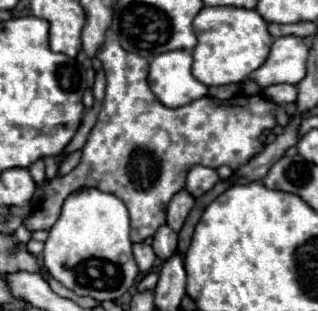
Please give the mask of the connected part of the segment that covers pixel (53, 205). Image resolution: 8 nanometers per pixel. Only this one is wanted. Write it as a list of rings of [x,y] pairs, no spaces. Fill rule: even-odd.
[[[107,30],[103,46],[97,50],[97,58],[103,62],[105,74],[109,74],[105,98],[101,104],[101,112],[97,116],[97,124],[91,130],[87,144],[83,146],[81,162],[61,178],[53,178],[51,182],[45,182],[43,186],[43,202],[33,214],[27,218],[27,228],[29,230],[51,230],[53,222],[57,222],[61,214],[63,200],[81,190],[81,188],[97,188],[101,192],[111,192],[123,204],[129,208],[131,214],[131,242],[143,242],[145,238],[151,238],[159,226],[165,224],[165,206],[171,202],[173,194],[185,188],[185,178],[187,172],[201,164],[209,168],[219,168],[223,164],[231,166],[237,170],[243,166],[249,158],[253,158],[257,152],[263,150],[263,144],[259,140],[263,130],[271,130],[277,126],[275,114],[277,114],[277,104],[269,102],[263,94],[253,94],[253,96],[235,96],[229,100],[217,100],[203,96],[187,106],[181,108],[167,108],[163,106],[151,88],[147,86],[147,70],[149,62],[147,58],[125,52],[117,40],[117,34]]]

